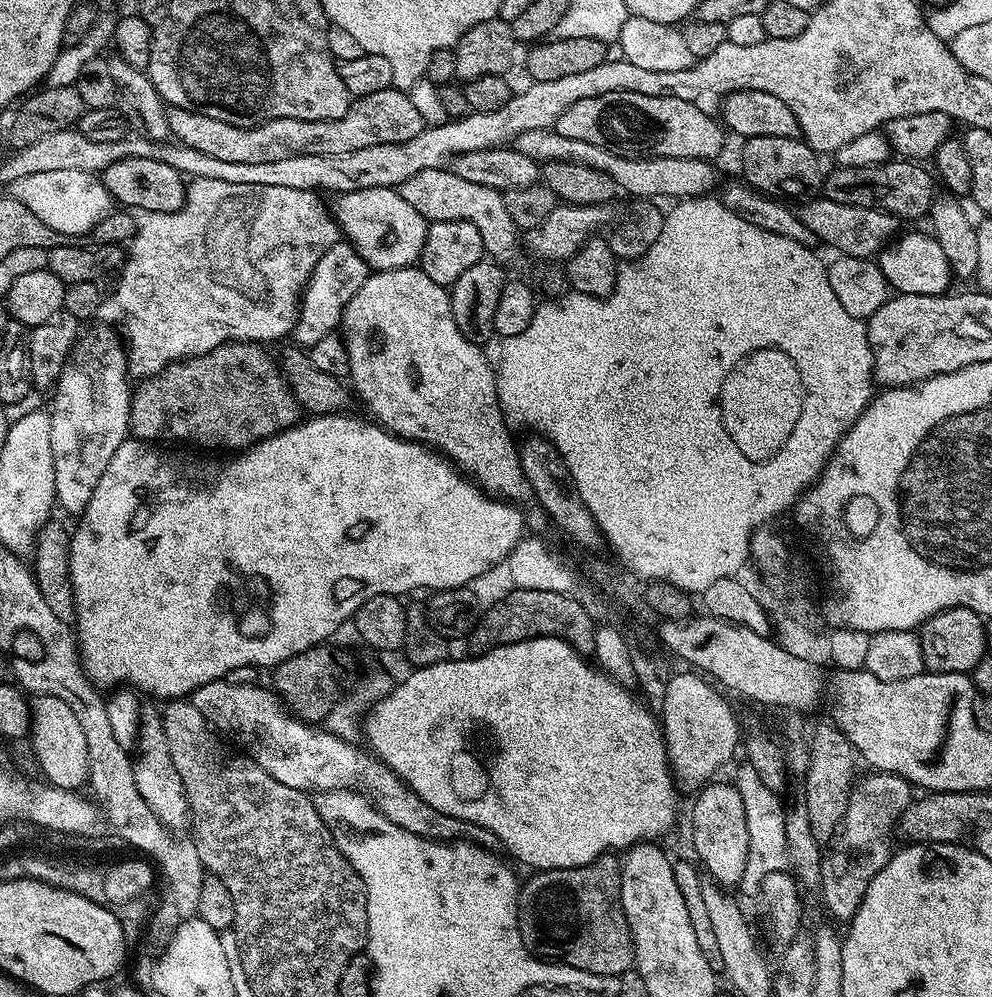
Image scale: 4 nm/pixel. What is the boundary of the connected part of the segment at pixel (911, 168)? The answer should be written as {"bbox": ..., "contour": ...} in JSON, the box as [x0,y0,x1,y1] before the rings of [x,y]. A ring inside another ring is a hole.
{"bbox":[822,158,937,221],"contour":[[[889,158],[884,161],[882,164],[872,164],[868,168],[866,166],[858,166],[857,168],[841,168],[839,166],[833,167],[833,172],[829,171],[827,175],[824,177],[824,187],[822,189],[823,195],[827,197],[827,199],[833,200],[834,202],[842,202],[846,206],[862,206],[863,208],[881,208],[883,212],[890,212],[893,216],[899,218],[901,221],[904,220],[916,220],[919,216],[927,217],[929,213],[931,213],[932,206],[934,203],[934,197],[937,195],[936,188],[932,185],[932,180],[934,182],[934,176],[931,171],[928,172],[923,163],[914,161],[914,160],[906,160],[903,158]]]}

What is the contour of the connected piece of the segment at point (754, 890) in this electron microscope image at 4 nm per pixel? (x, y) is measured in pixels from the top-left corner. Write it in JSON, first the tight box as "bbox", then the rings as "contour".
{"bbox":[734,763,788,897],"contour":[[[741,763],[734,777],[736,788],[742,794],[742,804],[746,806],[746,830],[750,834],[750,854],[746,854],[746,870],[742,874],[738,888],[746,895],[755,897],[760,890],[760,884],[770,874],[783,872],[788,868],[788,847],[786,846],[785,805],[780,805],[781,797],[770,790],[758,778],[754,766]]]}

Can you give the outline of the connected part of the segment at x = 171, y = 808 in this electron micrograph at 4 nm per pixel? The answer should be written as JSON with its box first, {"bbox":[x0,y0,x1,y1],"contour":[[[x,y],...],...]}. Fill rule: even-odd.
{"bbox":[134,711,189,833],"contour":[[[145,711],[140,717],[139,739],[134,747],[134,782],[142,798],[146,798],[146,806],[154,810],[154,814],[162,821],[165,828],[173,833],[189,827],[188,799],[182,778],[178,778],[178,770],[174,770],[174,762],[170,758],[170,746],[166,746],[164,721],[161,713]]]}

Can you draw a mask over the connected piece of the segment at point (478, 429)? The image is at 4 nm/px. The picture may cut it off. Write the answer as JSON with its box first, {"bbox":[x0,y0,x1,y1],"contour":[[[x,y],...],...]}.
{"bbox":[338,266,533,502],"contour":[[[419,266],[395,268],[385,272],[373,271],[367,278],[360,281],[360,289],[354,294],[354,298],[348,300],[347,306],[339,317],[338,324],[341,329],[344,327],[342,339],[348,348],[347,379],[352,380],[361,402],[373,412],[371,415],[383,427],[406,440],[414,440],[417,444],[427,444],[428,447],[436,449],[441,456],[448,457],[465,476],[479,484],[489,496],[497,497],[505,502],[531,501],[533,499],[532,487],[520,465],[520,451],[517,441],[512,441],[511,430],[513,431],[513,429],[510,427],[509,421],[505,420],[504,411],[500,408],[500,400],[496,396],[496,374],[493,361],[488,361],[488,356],[484,353],[485,349],[481,345],[470,342],[462,334],[462,330],[458,330],[452,317],[452,297],[445,285],[433,282],[431,278],[426,278],[426,274]]]}

